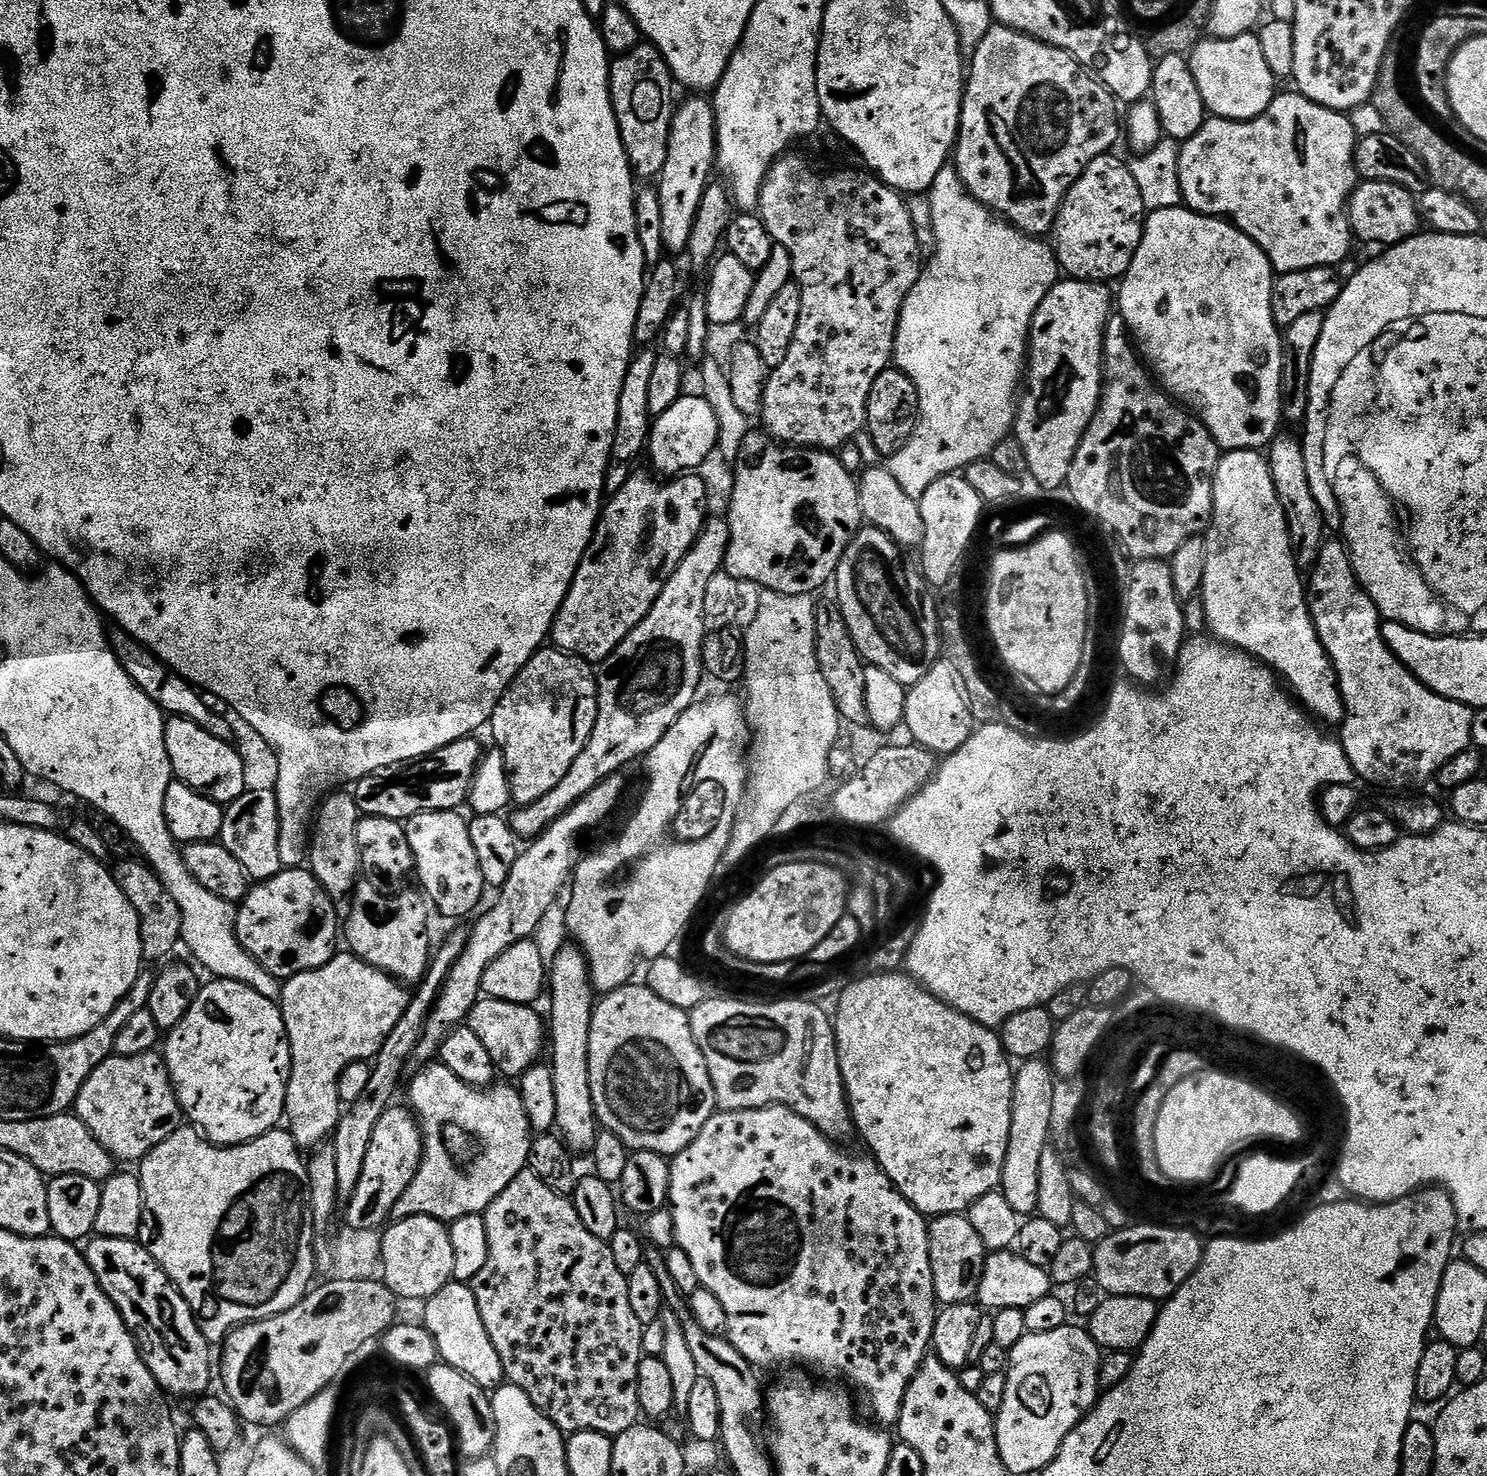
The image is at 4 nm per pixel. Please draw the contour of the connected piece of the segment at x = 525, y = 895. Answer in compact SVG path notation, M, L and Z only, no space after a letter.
M616 773L602 781L590 794L584 795L565 816L558 818L544 833L536 837L521 851L518 862L514 862L514 870L510 870L510 878L506 878L506 882L498 889L497 896L500 897L497 898L496 905L477 922L476 933L474 931L471 933L467 948L461 954L460 961L453 966L451 974L448 975L448 981L444 983L444 989L440 991L436 1005L432 1008L432 1013L428 1015L428 1020L424 1024L424 1034L420 1037L414 1053L417 1061L419 1059L424 1060L420 1062L431 1061L439 1053L440 1044L448 1037L448 1033L461 1027L467 1021L470 1010L475 1006L477 1000L481 999L482 978L486 974L490 962L494 962L494 958L498 958L498 954L502 954L510 946L514 946L514 942L522 942L535 937L540 926L545 923L544 915L555 906L560 891L563 888L565 891L570 877L573 875L578 860L577 856L575 857L575 836L583 829L586 830L602 823L611 814L622 796L626 784L624 778L623 773Z

